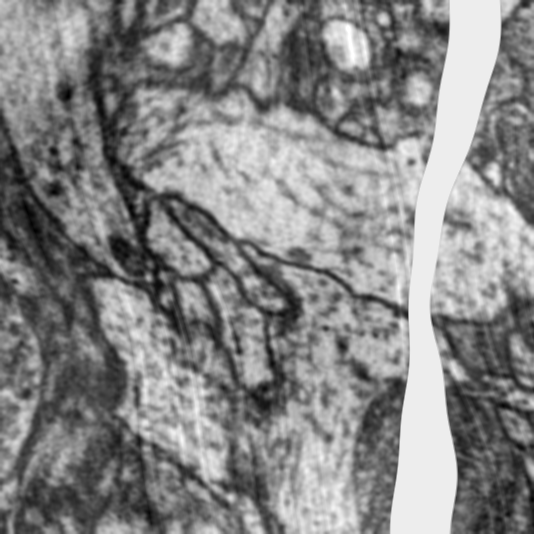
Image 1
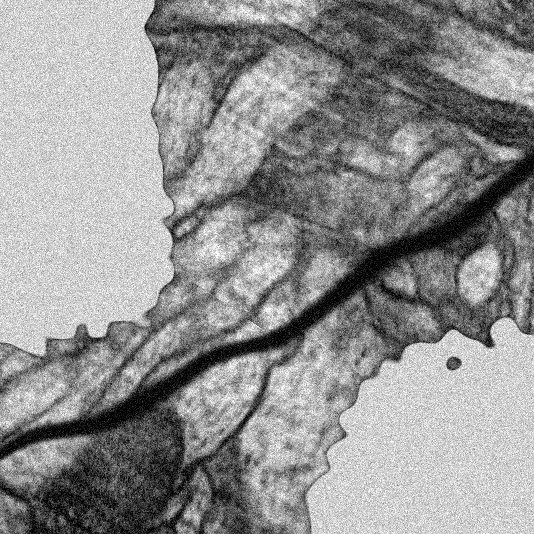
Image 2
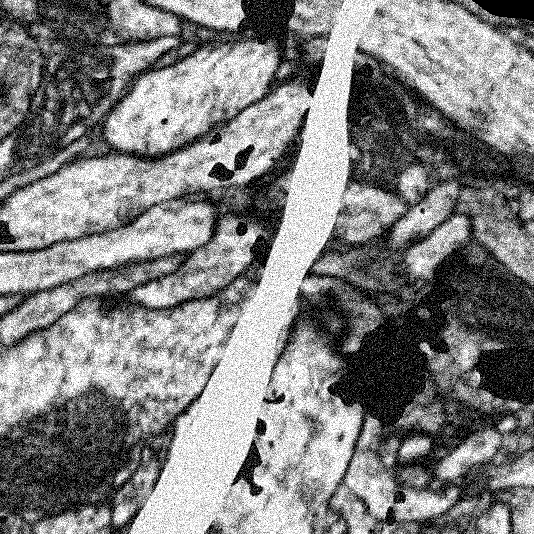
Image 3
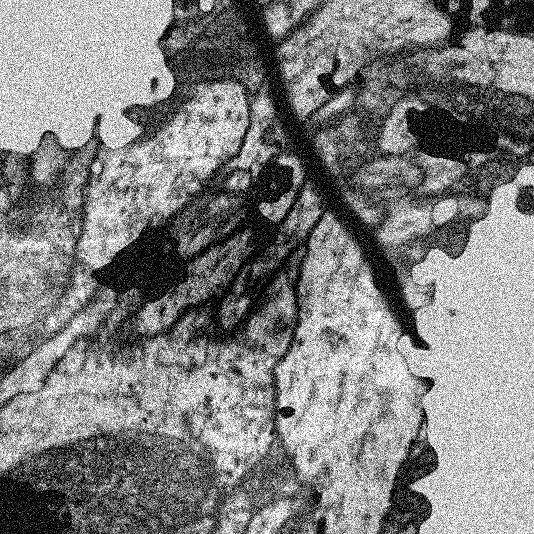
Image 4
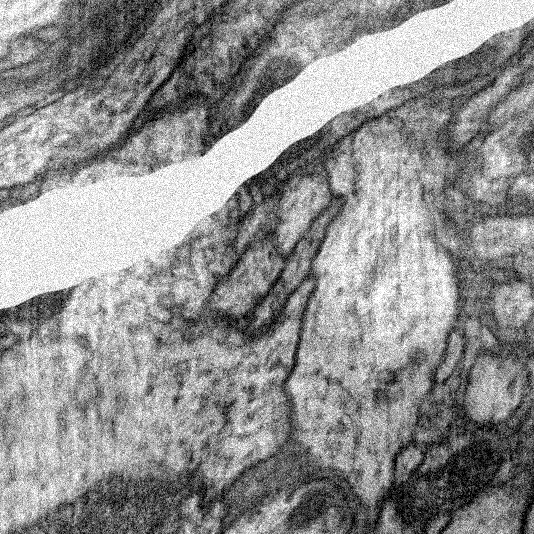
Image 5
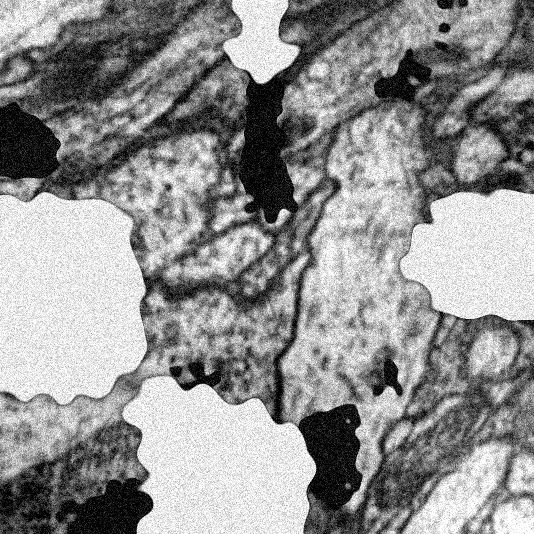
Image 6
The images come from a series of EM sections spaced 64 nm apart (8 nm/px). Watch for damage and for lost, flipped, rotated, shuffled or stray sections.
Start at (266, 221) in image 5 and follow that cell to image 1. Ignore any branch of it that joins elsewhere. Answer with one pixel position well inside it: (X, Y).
(193, 302)

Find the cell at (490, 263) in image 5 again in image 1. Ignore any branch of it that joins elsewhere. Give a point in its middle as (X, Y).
(263, 67)

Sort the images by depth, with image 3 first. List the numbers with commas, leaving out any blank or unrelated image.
3, 2, 4, 1, 6, 5

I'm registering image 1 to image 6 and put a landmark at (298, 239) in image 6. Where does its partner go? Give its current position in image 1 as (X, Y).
(223, 241)

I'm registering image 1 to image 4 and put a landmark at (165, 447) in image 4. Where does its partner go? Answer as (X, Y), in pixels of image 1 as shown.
(374, 415)

